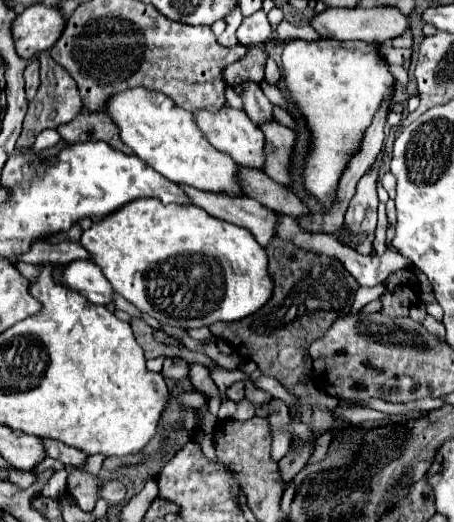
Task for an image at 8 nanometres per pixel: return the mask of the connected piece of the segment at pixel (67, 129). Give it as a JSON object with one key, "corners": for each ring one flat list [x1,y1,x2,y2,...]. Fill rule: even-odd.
{"corners":[[83,110,77,118,73,118,67,124,61,124,57,128,63,140,75,142,75,140,103,140,111,148,121,150,125,154,131,154,131,150,117,138,117,126,109,122,109,116,105,112,89,112]]}

